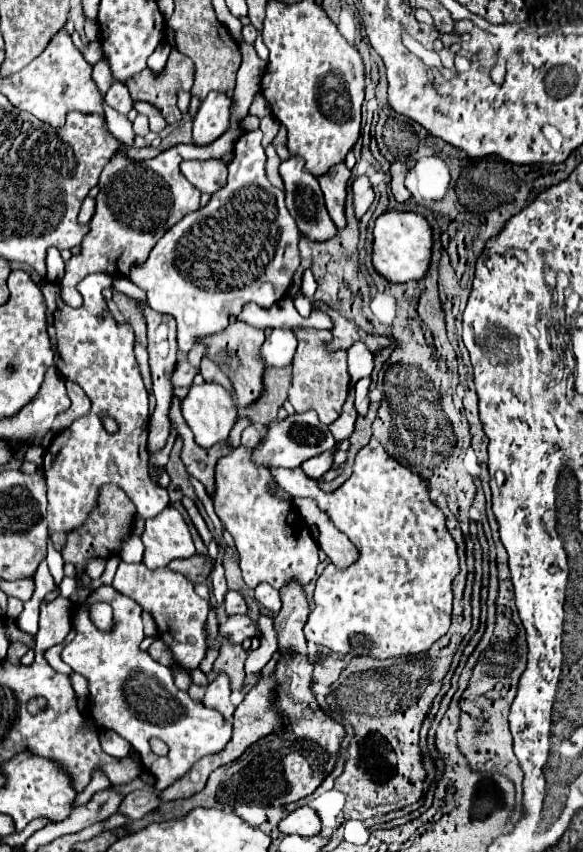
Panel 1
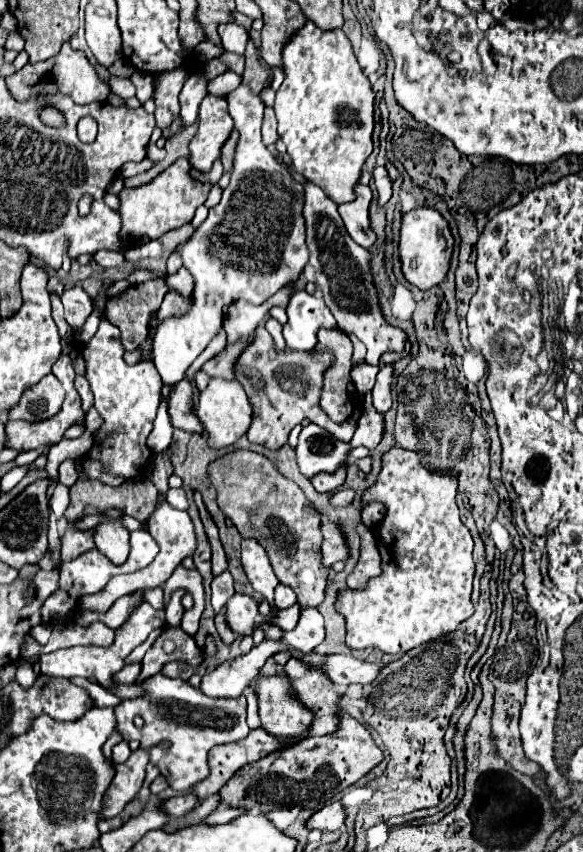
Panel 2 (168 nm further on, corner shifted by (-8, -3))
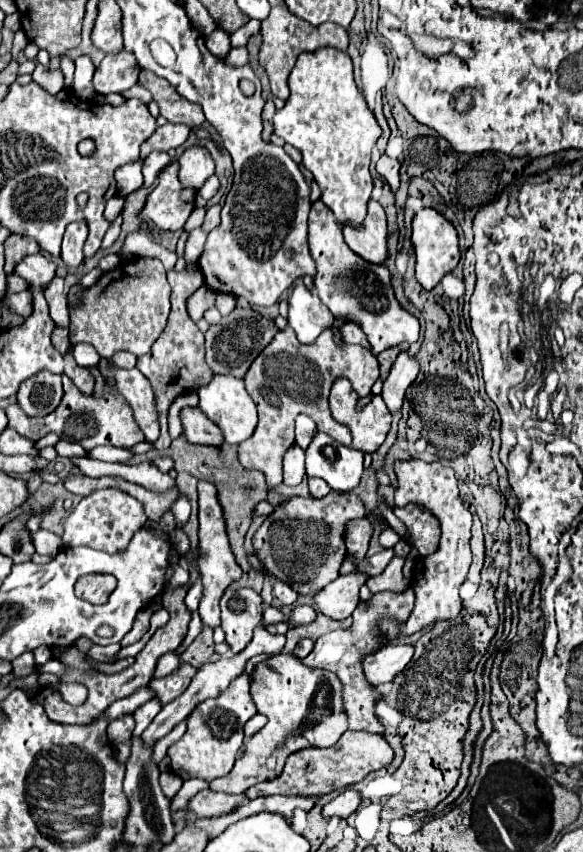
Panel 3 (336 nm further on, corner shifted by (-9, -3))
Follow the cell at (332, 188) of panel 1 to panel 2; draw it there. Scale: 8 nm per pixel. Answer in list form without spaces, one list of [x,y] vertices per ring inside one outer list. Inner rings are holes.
[[[357,184],[355,186],[355,200],[341,204],[339,206],[339,214],[345,222],[345,228],[349,232],[349,236],[363,248],[371,248],[375,234],[371,232],[369,226],[369,204],[371,204],[371,190],[369,186]]]

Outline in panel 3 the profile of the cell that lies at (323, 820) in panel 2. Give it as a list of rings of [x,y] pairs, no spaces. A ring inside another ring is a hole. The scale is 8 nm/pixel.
[[[348,788],[344,790],[340,796],[336,796],[332,802],[328,802],[322,810],[322,814],[326,818],[332,818],[332,816],[340,816],[340,818],[348,818],[352,812],[356,812],[356,808],[360,806],[362,798],[360,798],[360,792],[356,792],[354,788]]]

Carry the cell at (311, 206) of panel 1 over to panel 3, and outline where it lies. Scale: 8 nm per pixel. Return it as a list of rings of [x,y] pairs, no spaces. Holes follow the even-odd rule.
[[[314,202],[308,218],[308,244],[310,254],[316,260],[318,274],[314,276],[316,294],[322,304],[336,316],[354,316],[362,332],[368,336],[372,346],[372,354],[380,354],[400,342],[416,342],[420,324],[418,318],[406,312],[394,296],[390,272],[386,266],[374,266],[370,262],[362,262],[352,250],[348,250],[342,228],[334,222],[334,214],[322,206],[322,202]]]

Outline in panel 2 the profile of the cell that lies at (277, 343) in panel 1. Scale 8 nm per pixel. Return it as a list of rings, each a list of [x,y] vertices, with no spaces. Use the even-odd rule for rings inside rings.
[[[299,290],[291,296],[287,306],[287,324],[283,336],[289,350],[309,352],[317,344],[319,328],[337,328],[337,322],[321,296],[311,296]]]

